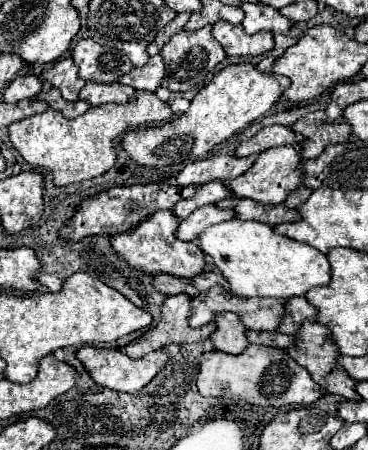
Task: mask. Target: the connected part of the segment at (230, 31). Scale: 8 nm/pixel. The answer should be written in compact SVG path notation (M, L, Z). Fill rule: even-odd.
M218 21L212 27L212 35L224 47L228 57L256 57L274 49L272 33L260 31L256 35L246 35L242 25L232 25L226 21Z

